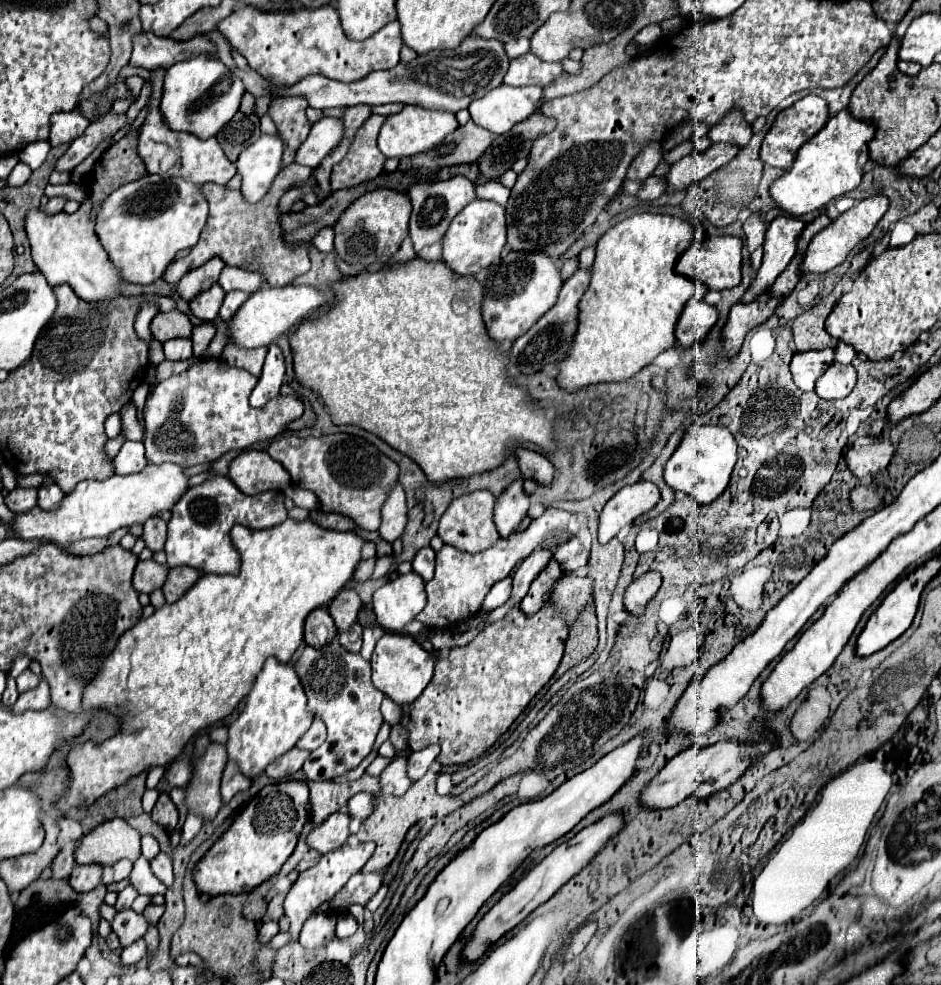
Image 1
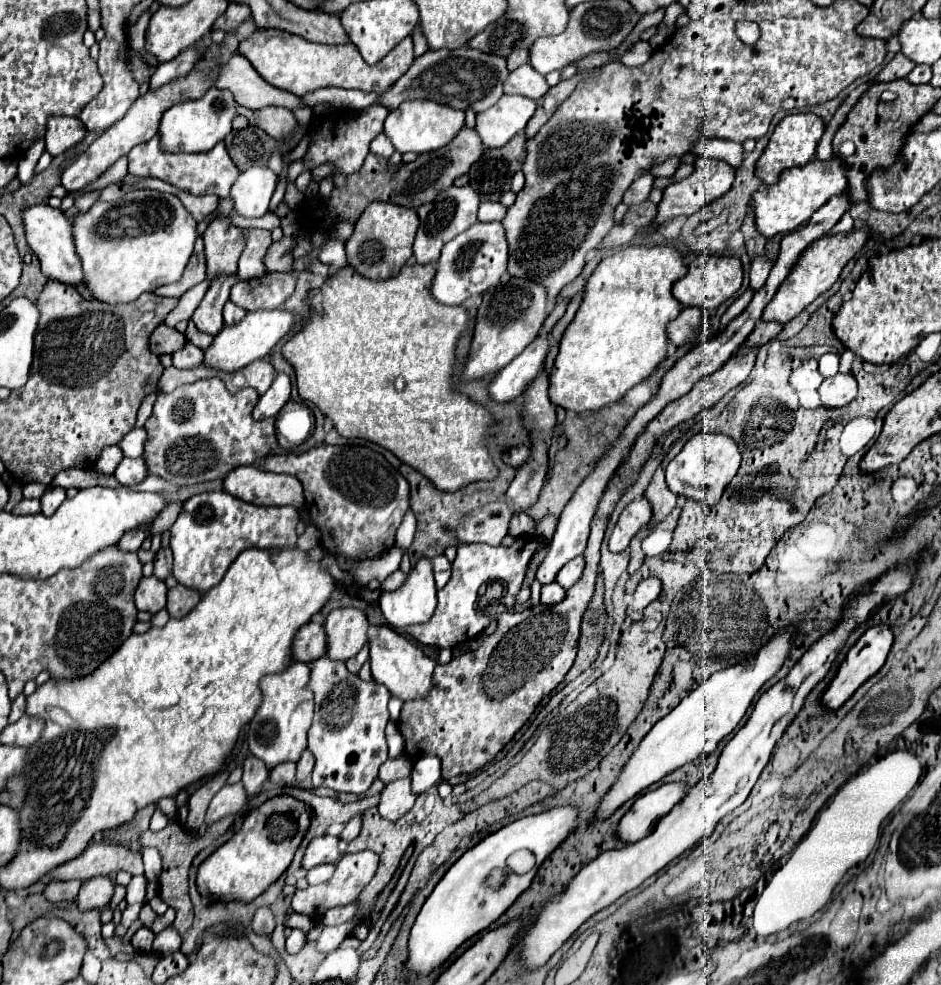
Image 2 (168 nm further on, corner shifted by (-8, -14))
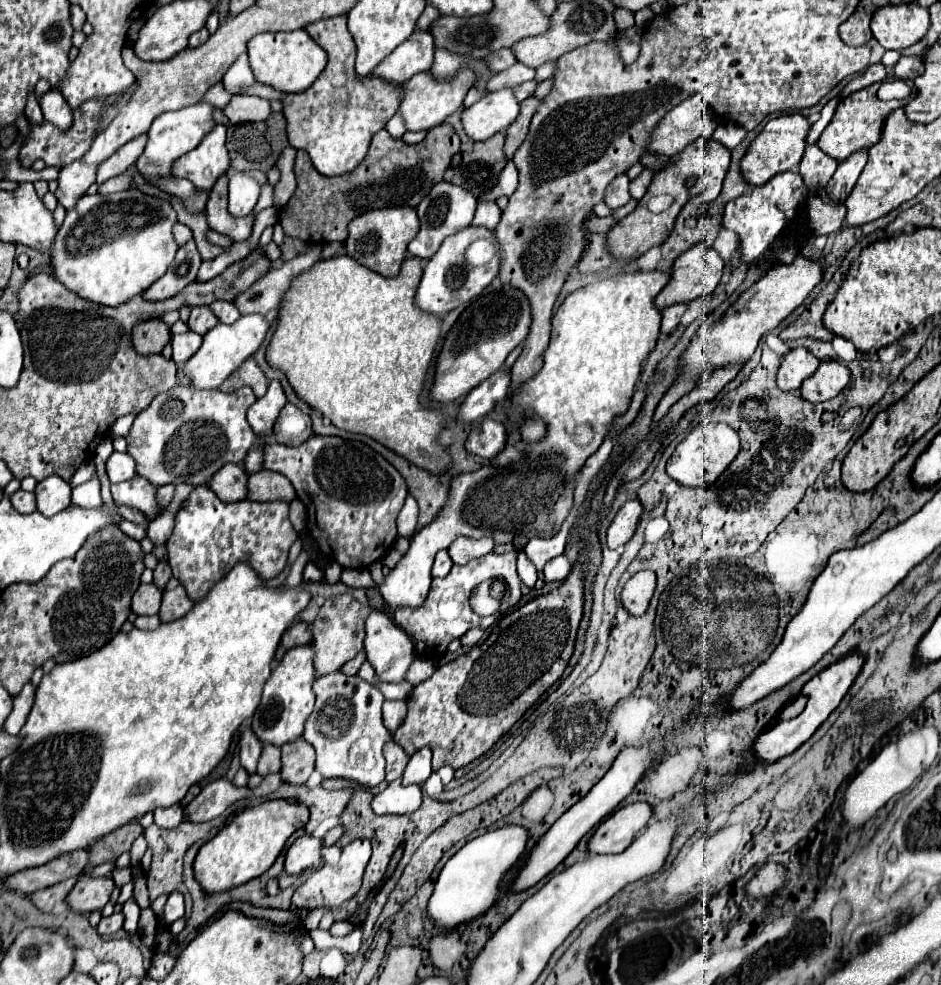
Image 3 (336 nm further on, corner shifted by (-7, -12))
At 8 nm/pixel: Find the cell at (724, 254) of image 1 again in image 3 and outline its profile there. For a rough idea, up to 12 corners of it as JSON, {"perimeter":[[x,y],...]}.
{"perimeter":[[696,243],[674,261],[654,305],[710,295],[724,273],[712,247]]}

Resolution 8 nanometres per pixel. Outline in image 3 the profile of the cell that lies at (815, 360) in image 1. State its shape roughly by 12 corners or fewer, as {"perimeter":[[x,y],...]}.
{"perimeter":[[804,347],[788,351],[776,373],[782,391],[798,389],[820,361]]}

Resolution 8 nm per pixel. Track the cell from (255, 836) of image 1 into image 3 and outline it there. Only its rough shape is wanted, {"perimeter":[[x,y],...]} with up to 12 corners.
{"perimeter":[[270,799],[206,841],[194,877],[208,893],[272,867],[308,807]]}

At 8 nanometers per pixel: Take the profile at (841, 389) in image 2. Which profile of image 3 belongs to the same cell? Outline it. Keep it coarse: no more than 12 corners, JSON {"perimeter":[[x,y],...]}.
{"perimeter":[[822,361],[800,385],[804,401],[836,397],[850,381],[850,369]]}

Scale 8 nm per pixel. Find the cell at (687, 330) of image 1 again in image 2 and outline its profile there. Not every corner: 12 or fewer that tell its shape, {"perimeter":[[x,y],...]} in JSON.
{"perimeter":[[685,307],[667,325],[669,341],[683,347],[695,341],[705,321],[699,307]]}

